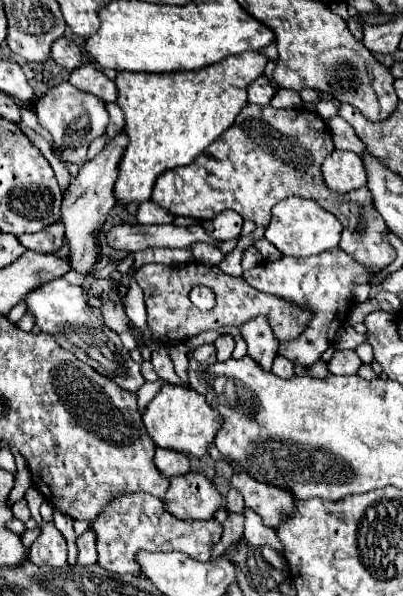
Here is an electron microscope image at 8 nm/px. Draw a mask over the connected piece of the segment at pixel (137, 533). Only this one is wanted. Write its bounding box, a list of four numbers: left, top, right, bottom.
[91,493,221,575]

